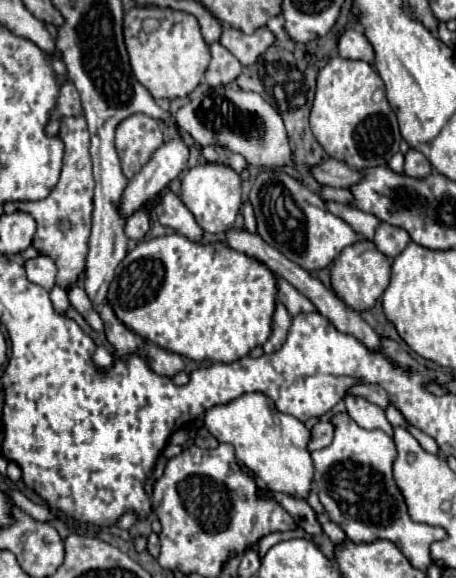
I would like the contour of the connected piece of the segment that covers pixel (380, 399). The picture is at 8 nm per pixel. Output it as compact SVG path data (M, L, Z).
M359 384L359 386L353 386L349 392L357 394L357 396L365 396L369 402L381 406L383 410L387 410L387 406L391 404L387 392L381 386L375 386L375 384Z

